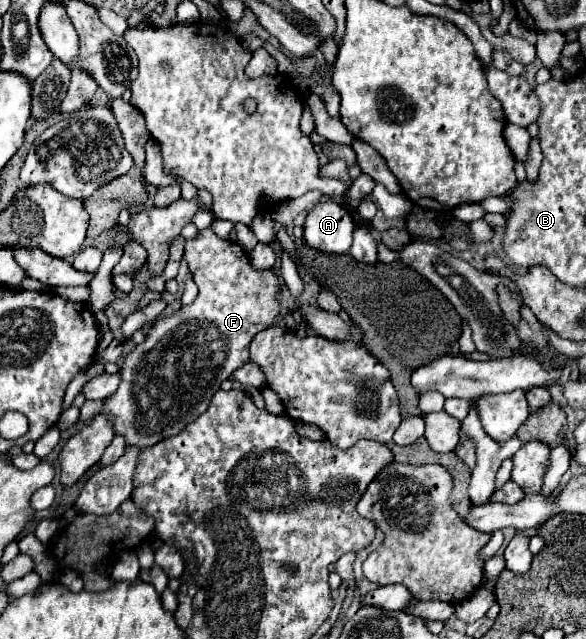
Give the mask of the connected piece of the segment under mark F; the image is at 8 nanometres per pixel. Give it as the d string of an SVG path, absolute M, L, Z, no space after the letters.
M211 226L199 230L193 240L185 242L185 258L199 286L197 298L193 304L183 306L151 326L145 342L125 356L119 370L121 384L101 408L101 414L109 416L115 434L125 436L127 448L135 446L143 450L153 446L179 434L187 424L199 418L209 408L211 396L221 388L221 382L231 378L231 374L249 360L249 344L255 334L269 328L279 314L281 286L277 276L271 270L253 270L245 250L237 242L219 238Z

